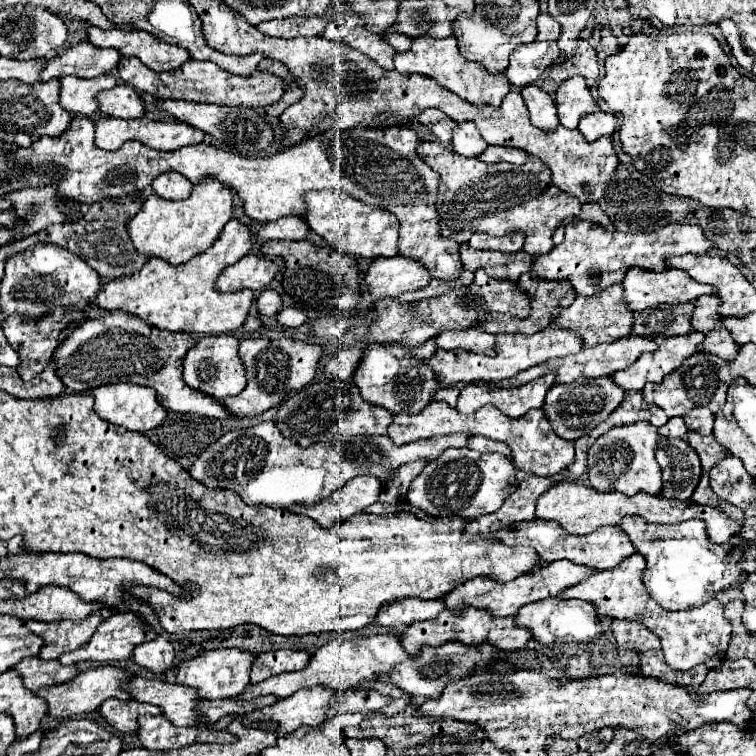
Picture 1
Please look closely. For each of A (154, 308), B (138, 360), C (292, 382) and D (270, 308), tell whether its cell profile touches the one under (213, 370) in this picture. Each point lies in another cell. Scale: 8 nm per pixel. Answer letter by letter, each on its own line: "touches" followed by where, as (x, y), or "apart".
A: touches (215, 335)
B: touches (190, 385)
C: touches (244, 374)
D: apart

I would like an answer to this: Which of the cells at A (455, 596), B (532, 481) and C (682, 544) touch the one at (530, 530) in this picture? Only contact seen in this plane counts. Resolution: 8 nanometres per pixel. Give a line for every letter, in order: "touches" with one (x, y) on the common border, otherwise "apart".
A: touches (569, 561)
B: touches (513, 524)
C: touches (628, 537)

